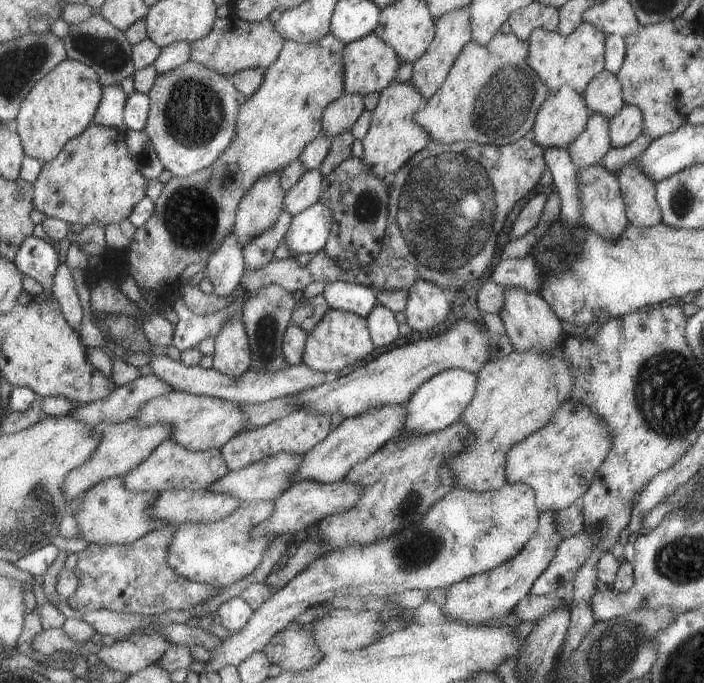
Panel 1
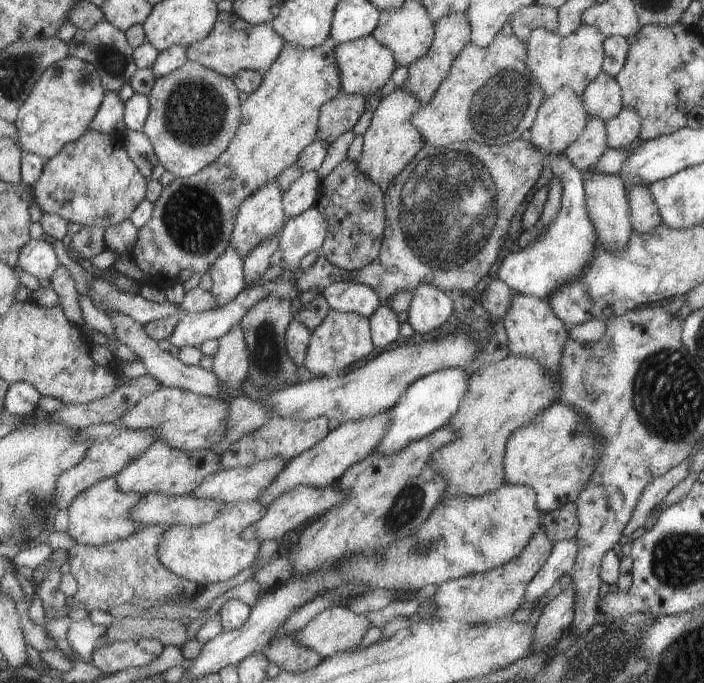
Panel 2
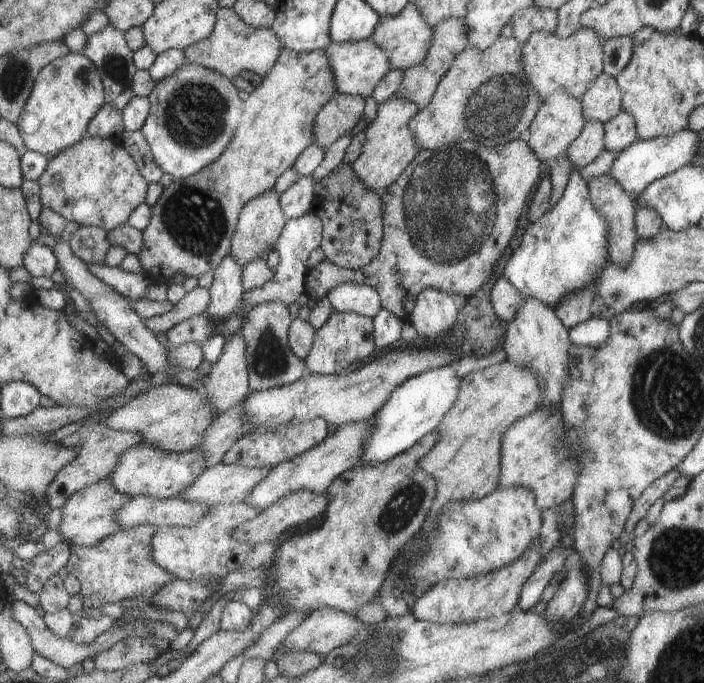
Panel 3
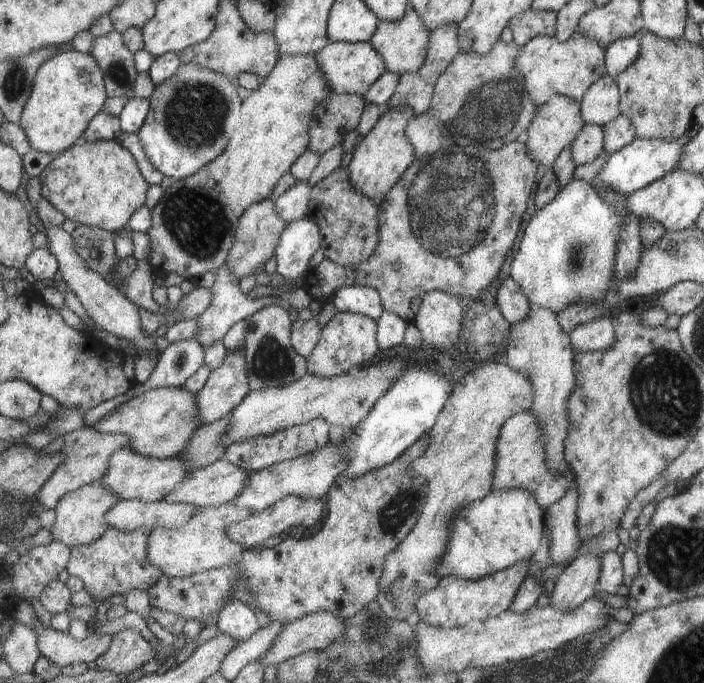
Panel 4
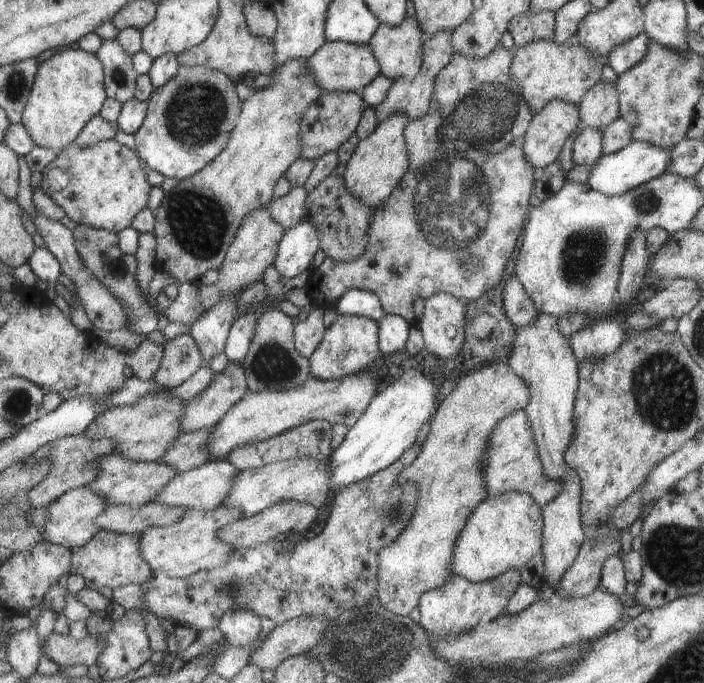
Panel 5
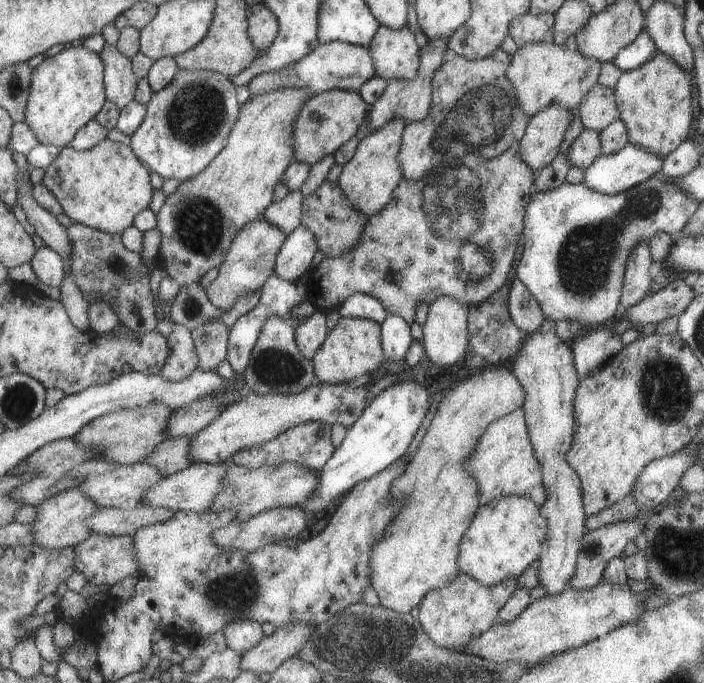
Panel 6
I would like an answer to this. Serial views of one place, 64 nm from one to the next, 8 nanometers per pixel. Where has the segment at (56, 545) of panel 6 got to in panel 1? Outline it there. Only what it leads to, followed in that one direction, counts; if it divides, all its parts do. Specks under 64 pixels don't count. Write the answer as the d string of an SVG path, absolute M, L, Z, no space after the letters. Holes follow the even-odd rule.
M122 476L103 479L93 487L89 487L83 496L80 508L73 517L74 522L79 525L79 537L88 543L97 543L98 545L129 544L147 533L162 529L169 524L167 521L152 517L149 512L159 493L131 492L130 489L124 487Z

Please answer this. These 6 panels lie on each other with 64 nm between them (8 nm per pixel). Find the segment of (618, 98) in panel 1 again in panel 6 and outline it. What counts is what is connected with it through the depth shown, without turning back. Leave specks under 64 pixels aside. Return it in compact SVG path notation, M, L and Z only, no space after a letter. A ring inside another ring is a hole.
M595 84L586 92L577 111L583 128L600 131L618 119L614 89Z

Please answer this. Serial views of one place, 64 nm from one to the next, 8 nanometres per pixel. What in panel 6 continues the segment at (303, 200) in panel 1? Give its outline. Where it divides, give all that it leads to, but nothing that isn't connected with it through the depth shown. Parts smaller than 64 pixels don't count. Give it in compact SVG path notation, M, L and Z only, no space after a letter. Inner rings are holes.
M299 189L289 191L281 200L272 202L263 211L263 218L279 227L284 233L291 232L300 224L303 197Z

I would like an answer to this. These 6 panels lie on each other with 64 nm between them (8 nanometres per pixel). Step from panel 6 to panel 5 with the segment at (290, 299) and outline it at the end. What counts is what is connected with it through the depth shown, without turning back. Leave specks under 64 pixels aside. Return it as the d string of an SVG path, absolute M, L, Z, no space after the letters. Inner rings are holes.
M271 264L271 266L267 267L262 274L261 281L266 286L266 297L264 298L265 302L263 302L263 305L253 313L239 315L231 323L224 347L222 348L223 354L225 354L229 363L242 364L243 357L247 352L247 347L253 336L256 316L269 307L275 307L277 309L275 302L279 299L282 300L282 292L286 291L277 277L277 269Z

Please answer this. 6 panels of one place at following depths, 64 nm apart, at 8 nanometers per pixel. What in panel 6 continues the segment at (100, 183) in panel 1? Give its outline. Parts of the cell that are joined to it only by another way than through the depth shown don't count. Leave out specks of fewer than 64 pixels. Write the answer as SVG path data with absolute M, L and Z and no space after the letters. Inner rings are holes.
M103 139L88 149L74 149L69 146L60 148L59 154L51 164L44 168L41 184L52 192L57 199L62 212L73 223L81 223L108 233L117 233L126 230L133 224L134 216L147 208L154 188L150 183L150 170L134 155L130 145L124 145L109 139Z

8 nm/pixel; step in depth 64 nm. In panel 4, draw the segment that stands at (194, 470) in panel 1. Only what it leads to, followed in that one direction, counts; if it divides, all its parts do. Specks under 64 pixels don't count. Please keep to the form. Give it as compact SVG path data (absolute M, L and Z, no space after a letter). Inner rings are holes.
M123 446L113 453L111 460L108 460L108 470L100 479L100 483L115 493L120 500L160 501L173 491L191 470L195 470L195 468L188 468L185 457L167 457L164 459L144 457L136 453L131 447Z

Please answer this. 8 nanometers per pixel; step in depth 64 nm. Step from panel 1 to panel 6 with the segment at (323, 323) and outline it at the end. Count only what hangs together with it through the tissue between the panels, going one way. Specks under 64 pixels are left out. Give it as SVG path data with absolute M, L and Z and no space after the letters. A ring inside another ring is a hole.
M340 316L332 328L329 328L322 346L311 358L315 378L319 383L329 384L366 380L383 359L380 335L381 324L377 324L374 320Z

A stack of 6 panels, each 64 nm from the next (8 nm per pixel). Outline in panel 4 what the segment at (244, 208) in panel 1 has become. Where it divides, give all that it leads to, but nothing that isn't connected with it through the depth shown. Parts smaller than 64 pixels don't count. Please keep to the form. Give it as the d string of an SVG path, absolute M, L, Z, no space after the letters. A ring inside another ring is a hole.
M267 197L259 202L251 203L245 211L242 212L238 220L238 228L234 234L233 246L229 250L229 257L226 259L226 265L239 280L247 273L252 273L261 269L266 260L274 255L275 247L278 246L278 240L285 230L285 222L276 211L275 202Z

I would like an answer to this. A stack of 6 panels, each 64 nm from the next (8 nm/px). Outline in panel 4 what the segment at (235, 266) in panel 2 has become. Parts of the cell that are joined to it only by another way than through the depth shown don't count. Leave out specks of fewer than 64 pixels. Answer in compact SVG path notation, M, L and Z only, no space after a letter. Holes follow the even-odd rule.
M223 263L221 267L216 268L215 278L213 284L210 286L210 303L205 306L205 310L201 311L201 314L195 316L197 319L198 327L196 335L193 337L197 339L201 344L202 348L211 343L221 341L225 331L237 321L244 319L247 315L253 314L256 310L260 310L263 306L270 304L280 305L287 312L290 310L290 305L287 300L281 300L274 297L257 297L249 298L246 294L241 292L238 285L238 280L234 277L234 274L230 271L230 268Z

